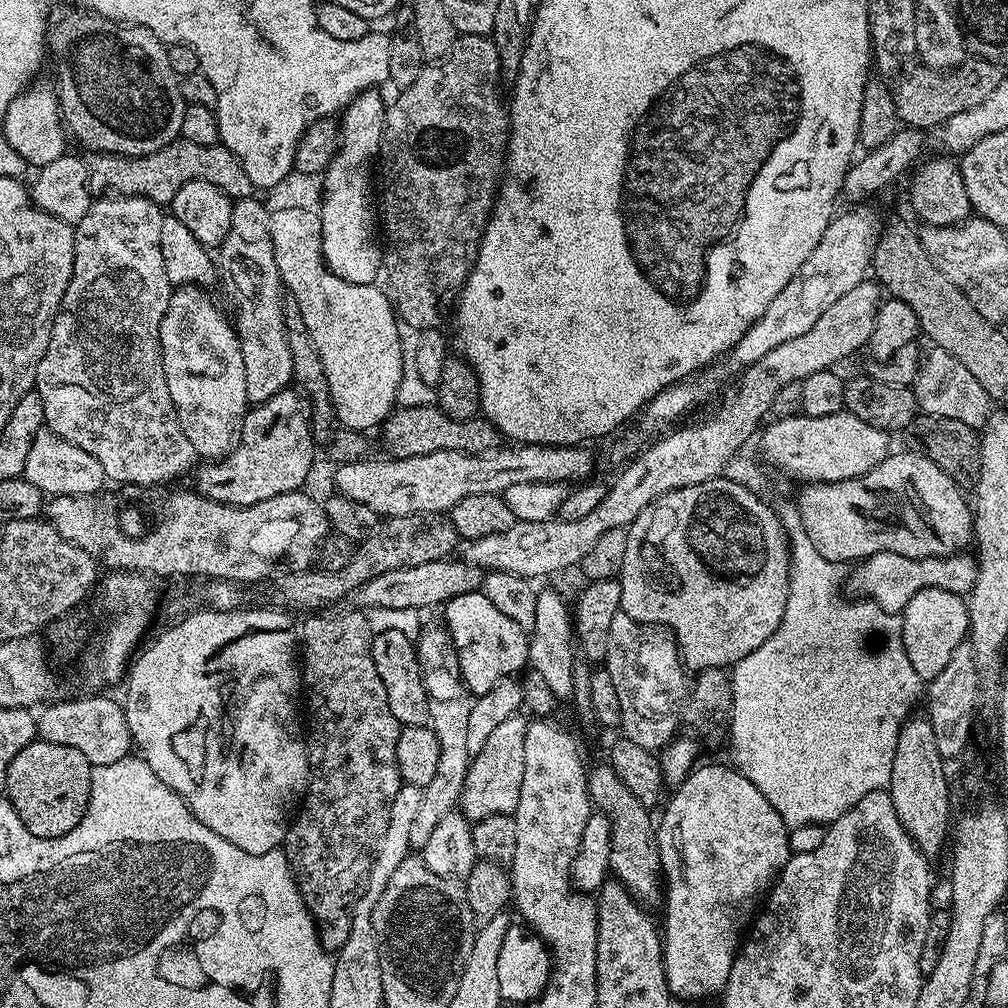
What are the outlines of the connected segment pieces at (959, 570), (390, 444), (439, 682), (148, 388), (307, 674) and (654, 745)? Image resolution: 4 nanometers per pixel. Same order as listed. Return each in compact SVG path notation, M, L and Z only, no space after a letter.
M879 552L859 561L856 568L856 588L861 597L872 600L887 612L900 614L920 590L938 587L963 597L971 592L976 581L976 560L968 554L955 556L931 556L930 558L906 558L902 554Z
M420 405L413 408L397 407L382 425L384 448L389 457L401 460L442 450L475 454L491 452L501 443L502 437L491 422L483 418L459 420L450 418L438 406Z
M424 634L415 641L415 646L416 659L420 661L420 674L424 678L428 695L428 719L438 738L438 770L434 770L434 778L430 778L430 782L422 789L422 803L418 805L414 822L410 822L408 835L409 845L413 849L422 850L426 842L430 842L434 826L438 826L444 815L460 803L460 791L464 788L470 763L470 753L466 746L466 722L470 720L473 697L464 685L451 636Z
M112 194L109 197L109 200L97 199L85 217L74 225L76 233L74 270L70 282L66 286L66 294L60 303L60 311L52 319L50 342L46 346L46 354L42 354L36 367L34 391L42 398L42 410L47 431L53 432L55 436L66 438L66 442L74 442L74 446L86 450L86 454L94 454L94 458L98 458L105 477L109 481L117 480L120 484L162 484L166 480L172 480L175 476L182 475L188 467L191 469L198 460L194 446L190 446L190 438L186 438L186 434L178 422L174 402L170 402L170 389L166 387L166 374L162 370L162 358L160 357L160 327L162 318L166 314L166 306L174 291L174 285L166 274L166 262L162 258L160 249L165 213L162 211L161 205L141 196Z
M360 610L351 611L340 612L337 616L308 614L300 632L298 628L302 641L302 688L306 696L308 692L306 747L310 775L308 787L302 796L302 807L289 823L288 835L282 845L304 907L316 921L321 944L329 950L338 950L350 934L352 910L368 883L372 858L380 839L386 834L390 806L402 783L396 761L396 746L402 725L390 710L386 686L382 686L378 666L374 666L374 633L367 615Z
M618 611L610 622L606 667L618 690L626 739L651 752L671 744L677 735L680 711L690 700L690 676L680 658L675 636L655 624L639 624L625 612Z

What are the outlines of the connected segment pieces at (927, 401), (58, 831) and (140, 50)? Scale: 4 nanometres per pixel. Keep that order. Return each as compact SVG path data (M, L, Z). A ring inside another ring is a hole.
M933 347L932 353L925 355L920 361L920 368L910 387L916 398L917 409L925 416L941 416L942 418L958 418L958 422L966 422L966 426L977 430L983 429L990 415L990 401L982 384L958 362L949 352Z
M42 739L31 740L18 754L14 754L14 762L6 770L6 782L2 785L7 799L10 801L12 808L18 814L20 823L30 830L38 838L58 838L70 834L78 822L86 814L86 806L92 797L92 770L94 765L71 746L58 746L54 742L46 742Z
M68 12L46 28L46 52L56 67L54 91L67 131L89 148L89 153L109 152L119 156L145 156L179 137L184 99L180 82L167 58L168 49L141 24L121 24L94 12Z

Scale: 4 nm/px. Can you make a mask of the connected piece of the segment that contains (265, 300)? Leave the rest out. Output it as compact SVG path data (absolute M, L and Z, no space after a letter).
M256 198L238 200L233 203L230 214L230 234L218 246L218 280L224 283L224 292L236 307L234 327L240 338L242 362L246 366L246 394L253 405L274 398L274 394L285 391L293 383L290 342L286 338L286 326L282 306L286 302L286 289L280 281L278 262L274 262L274 242L270 238L268 225L269 209L264 209Z

